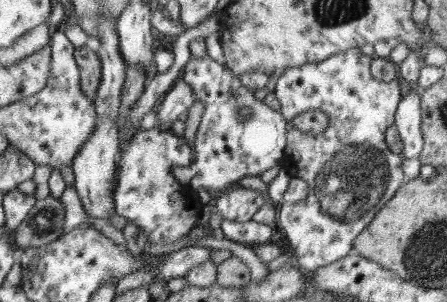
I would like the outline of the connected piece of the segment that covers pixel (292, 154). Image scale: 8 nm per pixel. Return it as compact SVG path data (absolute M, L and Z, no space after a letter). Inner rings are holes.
M357 47L331 55L327 60L286 68L277 78L274 93L280 104L280 112L288 122L285 156L281 160L281 166L289 176L307 181L309 194L299 203L280 205L275 226L285 231L295 254L294 264L305 270L315 272L353 252L357 236L401 187L404 176L403 158L389 150L385 142L385 131L394 124L403 85L397 79L388 83L375 80L370 72L372 59L373 56L365 55ZM311 109L321 110L329 117L325 132L314 137L303 136L303 132L291 126L293 117Z

